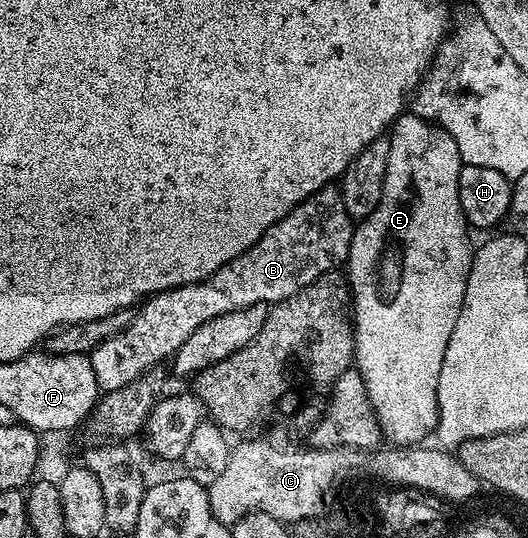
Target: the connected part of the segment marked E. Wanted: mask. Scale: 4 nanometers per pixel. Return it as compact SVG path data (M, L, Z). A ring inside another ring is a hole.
M403 114L394 121L389 133L390 157L388 158L388 174L384 174L384 194L380 198L380 206L372 210L372 214L361 221L354 229L354 237L350 243L348 257L348 279L352 297L352 319L354 322L354 362L368 390L370 405L378 424L382 427L383 437L398 446L414 446L417 440L433 433L438 427L438 383L440 382L440 366L444 362L444 350L448 350L448 338L452 338L452 330L456 330L456 318L460 318L460 310L464 302L464 290L468 286L470 263L474 257L469 236L471 229L466 223L466 215L460 206L460 170L462 159L456 142L441 126L413 114Z

